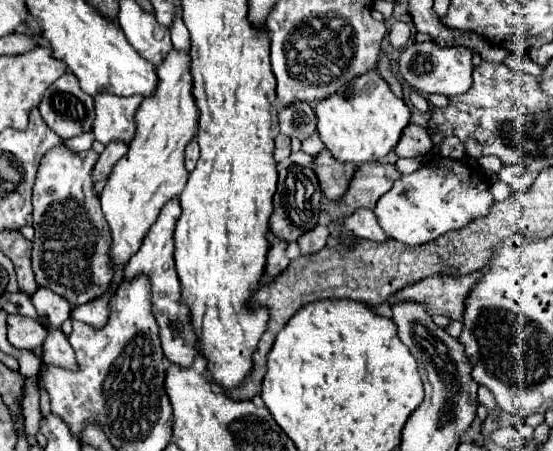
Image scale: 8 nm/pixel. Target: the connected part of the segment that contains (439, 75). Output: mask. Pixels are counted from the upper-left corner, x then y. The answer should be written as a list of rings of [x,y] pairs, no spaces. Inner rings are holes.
[[[414,42],[400,52],[398,74],[420,94],[464,94],[472,86],[472,50],[462,46],[438,48],[434,42]]]

